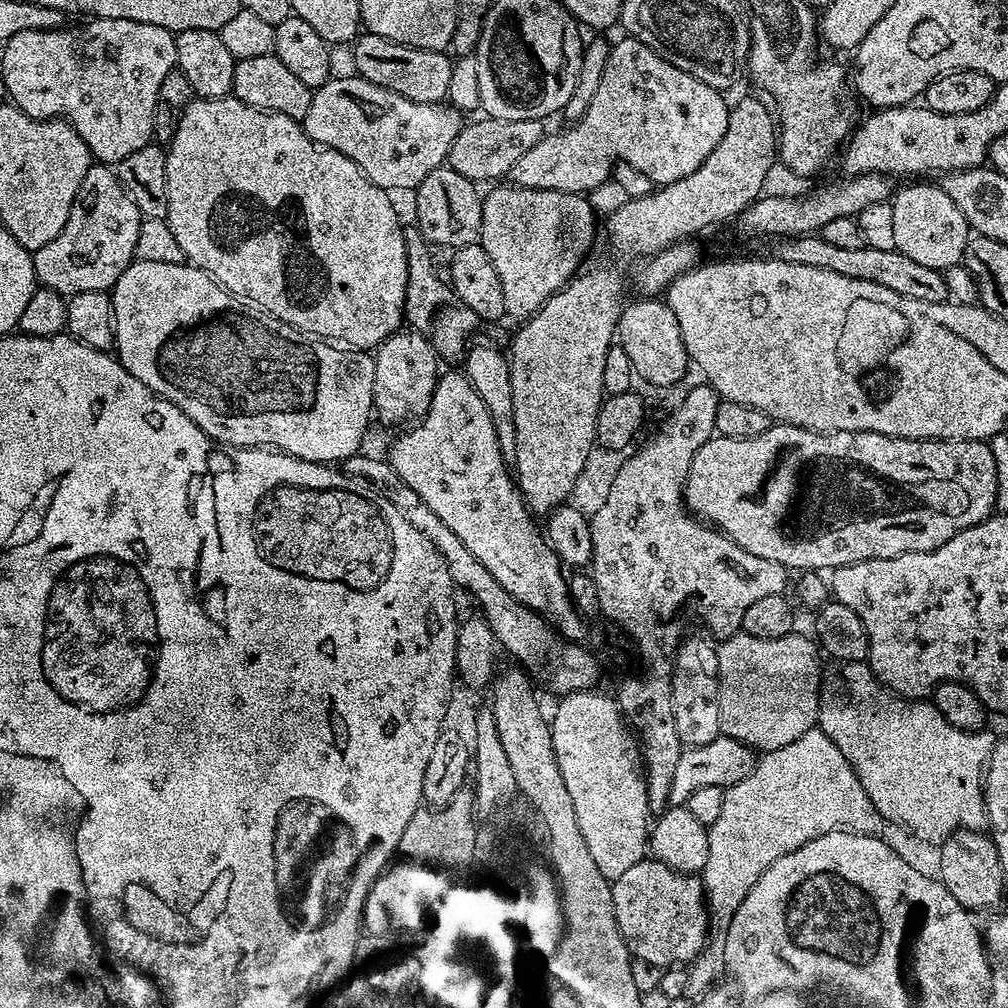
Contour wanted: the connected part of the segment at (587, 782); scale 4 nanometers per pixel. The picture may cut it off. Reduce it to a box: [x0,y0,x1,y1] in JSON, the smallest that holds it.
[550,690,652,880]

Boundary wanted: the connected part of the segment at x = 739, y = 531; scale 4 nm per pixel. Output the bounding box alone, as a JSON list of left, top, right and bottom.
[684,422,998,570]

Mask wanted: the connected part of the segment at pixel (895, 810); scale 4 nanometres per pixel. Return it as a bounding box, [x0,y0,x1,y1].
[818,663,997,842]

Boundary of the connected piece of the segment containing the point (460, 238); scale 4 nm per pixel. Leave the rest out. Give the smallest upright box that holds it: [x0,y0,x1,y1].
[414,166,482,250]

